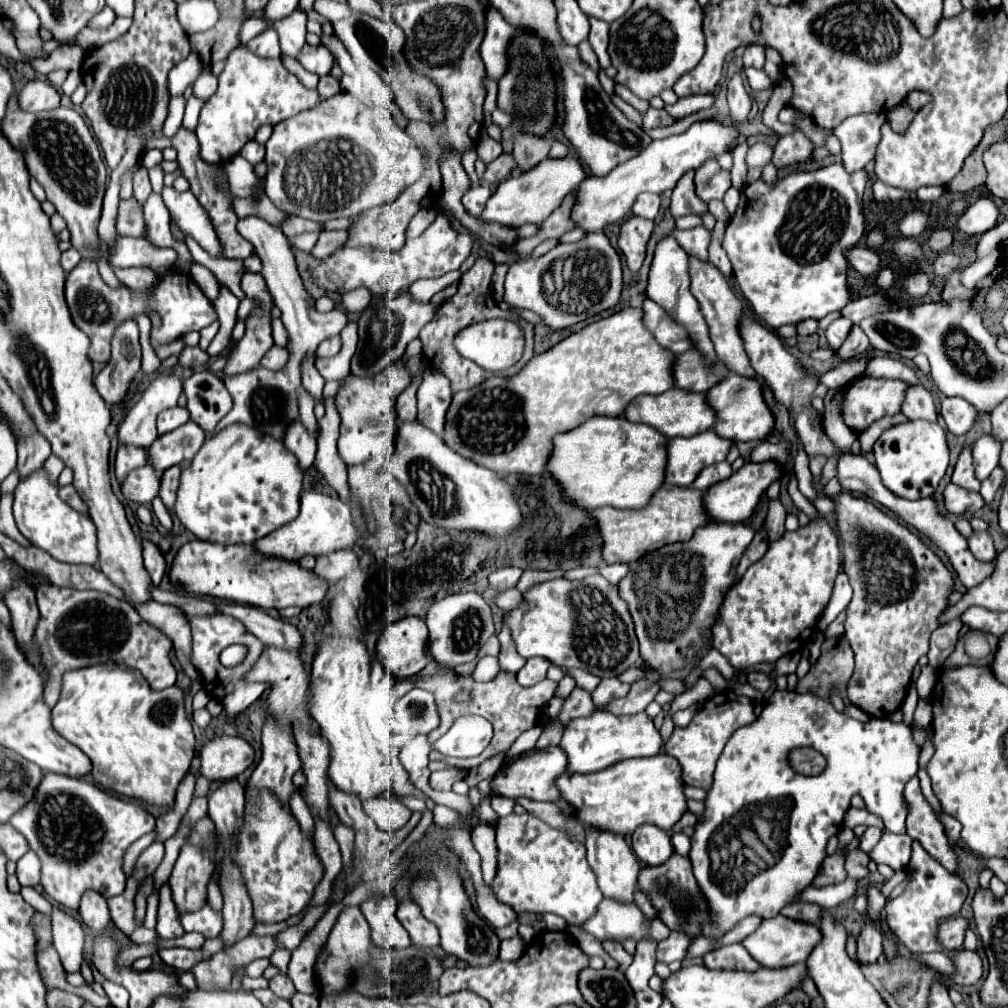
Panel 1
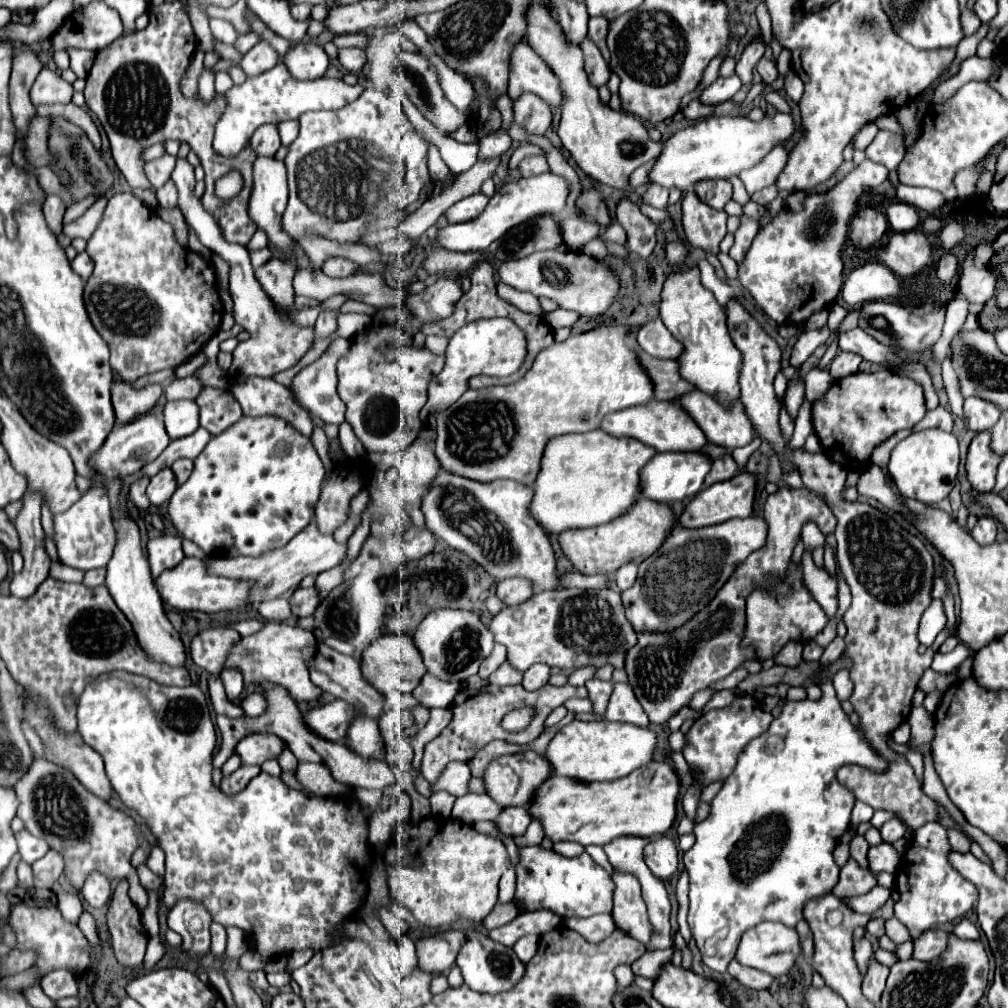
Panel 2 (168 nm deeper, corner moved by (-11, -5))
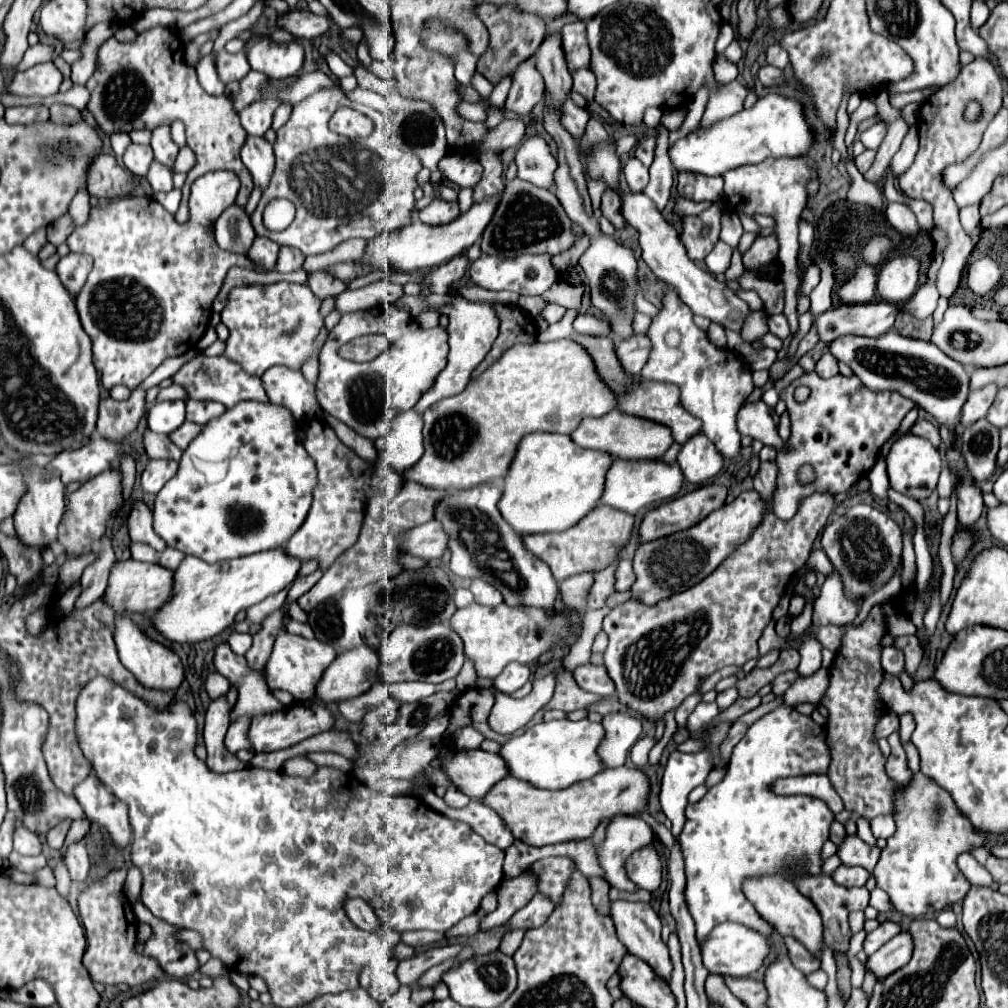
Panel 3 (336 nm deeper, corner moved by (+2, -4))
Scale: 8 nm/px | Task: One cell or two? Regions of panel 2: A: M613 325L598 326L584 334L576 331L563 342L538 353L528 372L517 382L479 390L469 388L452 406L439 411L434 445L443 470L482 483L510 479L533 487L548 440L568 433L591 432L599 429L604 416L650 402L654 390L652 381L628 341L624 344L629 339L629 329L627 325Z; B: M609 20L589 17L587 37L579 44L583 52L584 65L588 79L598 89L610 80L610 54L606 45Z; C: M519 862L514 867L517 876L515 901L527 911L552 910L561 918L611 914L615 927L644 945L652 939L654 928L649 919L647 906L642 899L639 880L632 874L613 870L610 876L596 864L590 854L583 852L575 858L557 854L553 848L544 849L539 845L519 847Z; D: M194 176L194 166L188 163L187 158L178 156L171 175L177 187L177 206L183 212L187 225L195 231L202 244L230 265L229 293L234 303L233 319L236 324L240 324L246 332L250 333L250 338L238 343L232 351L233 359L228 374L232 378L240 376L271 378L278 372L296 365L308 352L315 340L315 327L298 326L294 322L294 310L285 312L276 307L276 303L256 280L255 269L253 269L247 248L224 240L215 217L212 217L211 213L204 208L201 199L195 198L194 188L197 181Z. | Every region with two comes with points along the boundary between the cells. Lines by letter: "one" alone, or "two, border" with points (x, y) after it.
A: one
B: two, border (587, 37), (599, 49), (599, 52), (608, 63)
C: two, border (611, 876), (613, 885), (611, 913)
D: one

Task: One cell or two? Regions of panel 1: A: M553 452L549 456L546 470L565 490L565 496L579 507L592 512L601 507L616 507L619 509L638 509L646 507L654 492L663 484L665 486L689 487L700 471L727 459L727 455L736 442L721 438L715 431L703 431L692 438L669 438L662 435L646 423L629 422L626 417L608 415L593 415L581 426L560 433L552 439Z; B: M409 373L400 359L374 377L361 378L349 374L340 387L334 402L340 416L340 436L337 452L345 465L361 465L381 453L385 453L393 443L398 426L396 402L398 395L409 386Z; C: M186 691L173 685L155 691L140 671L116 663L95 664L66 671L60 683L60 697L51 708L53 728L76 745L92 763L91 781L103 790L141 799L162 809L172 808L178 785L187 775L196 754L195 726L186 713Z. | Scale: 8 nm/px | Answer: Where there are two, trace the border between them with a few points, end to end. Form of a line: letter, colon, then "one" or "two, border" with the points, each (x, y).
A: two, border (670, 438), (665, 444), (665, 470), (662, 481), (664, 483)
B: one
C: one

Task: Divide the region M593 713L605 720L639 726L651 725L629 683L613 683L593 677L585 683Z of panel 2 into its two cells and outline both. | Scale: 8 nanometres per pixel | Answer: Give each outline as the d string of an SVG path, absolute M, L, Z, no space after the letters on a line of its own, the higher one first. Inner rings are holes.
M593 677L585 683L585 688L587 689L587 694L589 694L588 698L593 705L593 713L603 717L614 689L614 683Z
M615 683L606 713L603 719L616 722L624 722L639 726L639 728L651 725L646 712L638 702L629 683Z

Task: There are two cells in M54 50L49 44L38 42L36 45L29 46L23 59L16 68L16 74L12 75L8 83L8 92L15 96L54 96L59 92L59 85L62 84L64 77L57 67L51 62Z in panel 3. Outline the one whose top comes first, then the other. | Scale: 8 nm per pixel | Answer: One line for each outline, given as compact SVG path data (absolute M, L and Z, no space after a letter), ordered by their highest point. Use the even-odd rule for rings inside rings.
M38 42L36 45L29 46L23 59L16 68L16 72L21 72L26 69L38 65L39 63L50 62L52 59L52 54L54 50L49 44L44 44L43 42Z
M53 62L39 63L30 69L16 72L8 83L8 92L15 96L54 96L64 77Z

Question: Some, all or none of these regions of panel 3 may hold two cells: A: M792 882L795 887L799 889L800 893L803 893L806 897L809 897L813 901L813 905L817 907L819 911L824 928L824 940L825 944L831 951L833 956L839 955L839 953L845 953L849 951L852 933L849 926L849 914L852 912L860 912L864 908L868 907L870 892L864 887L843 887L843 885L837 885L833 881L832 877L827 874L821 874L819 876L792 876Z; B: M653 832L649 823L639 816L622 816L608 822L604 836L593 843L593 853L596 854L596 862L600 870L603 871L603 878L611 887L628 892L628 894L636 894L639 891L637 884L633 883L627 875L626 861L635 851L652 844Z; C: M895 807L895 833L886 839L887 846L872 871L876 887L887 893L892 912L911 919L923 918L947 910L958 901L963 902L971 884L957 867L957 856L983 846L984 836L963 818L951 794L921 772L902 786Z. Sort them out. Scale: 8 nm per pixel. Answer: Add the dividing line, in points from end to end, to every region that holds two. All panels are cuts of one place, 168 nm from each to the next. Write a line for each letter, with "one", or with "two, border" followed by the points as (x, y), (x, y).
A: one
B: one
C: one

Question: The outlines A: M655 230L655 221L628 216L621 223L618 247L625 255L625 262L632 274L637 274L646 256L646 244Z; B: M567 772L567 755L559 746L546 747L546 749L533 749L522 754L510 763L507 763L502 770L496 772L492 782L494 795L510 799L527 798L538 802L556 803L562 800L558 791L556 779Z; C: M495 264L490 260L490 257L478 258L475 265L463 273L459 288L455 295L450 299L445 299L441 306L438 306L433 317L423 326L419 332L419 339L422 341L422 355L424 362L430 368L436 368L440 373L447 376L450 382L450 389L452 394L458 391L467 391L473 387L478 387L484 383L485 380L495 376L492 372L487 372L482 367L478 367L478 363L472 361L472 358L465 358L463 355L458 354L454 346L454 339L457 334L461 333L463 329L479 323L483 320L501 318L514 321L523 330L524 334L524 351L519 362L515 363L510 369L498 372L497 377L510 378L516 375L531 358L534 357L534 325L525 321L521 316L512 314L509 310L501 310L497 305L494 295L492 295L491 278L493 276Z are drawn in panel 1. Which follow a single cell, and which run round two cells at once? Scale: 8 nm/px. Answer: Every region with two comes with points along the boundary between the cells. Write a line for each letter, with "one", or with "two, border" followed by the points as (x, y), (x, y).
A: one
B: one
C: one

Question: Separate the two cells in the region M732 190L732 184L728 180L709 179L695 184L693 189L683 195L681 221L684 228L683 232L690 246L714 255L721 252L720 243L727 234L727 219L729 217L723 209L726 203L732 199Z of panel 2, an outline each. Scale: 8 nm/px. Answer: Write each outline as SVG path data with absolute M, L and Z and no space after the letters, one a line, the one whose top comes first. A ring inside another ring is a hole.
M725 179L703 180L695 184L693 189L704 204L719 211L723 211L726 203L732 199L732 184Z
M694 189L683 195L681 204L682 226L690 246L710 254L718 254L720 243L727 234L728 214L704 204Z

